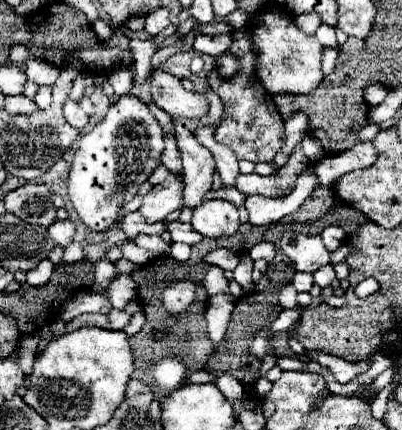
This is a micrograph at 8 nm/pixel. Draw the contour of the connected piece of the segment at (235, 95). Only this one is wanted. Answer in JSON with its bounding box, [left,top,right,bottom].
[208,30,286,164]

